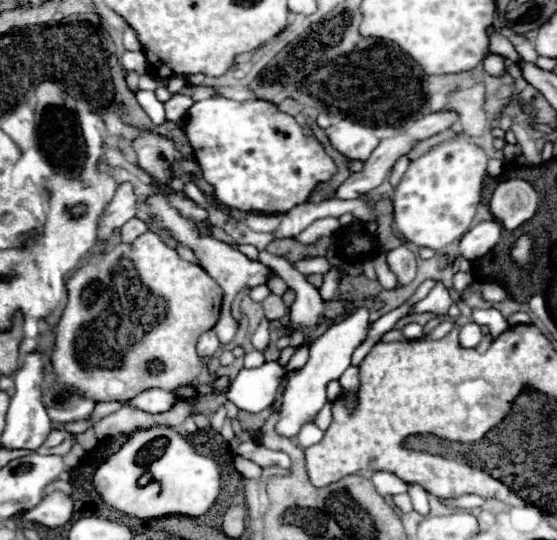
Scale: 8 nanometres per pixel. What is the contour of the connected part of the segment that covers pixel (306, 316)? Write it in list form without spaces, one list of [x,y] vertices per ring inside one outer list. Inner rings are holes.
[[[262,251],[258,259],[266,267],[270,267],[278,277],[282,277],[290,289],[296,291],[296,301],[294,301],[294,305],[290,309],[290,321],[292,321],[294,329],[304,329],[304,335],[310,337],[312,341],[316,341],[330,327],[332,321],[336,321],[336,319],[340,319],[340,317],[344,317],[344,315],[348,315],[352,311],[352,307],[346,301],[342,301],[342,299],[334,299],[330,303],[324,303],[322,297],[320,297],[320,293],[318,293],[318,289],[306,281],[306,275],[302,275],[298,269],[294,269],[294,265],[288,263],[286,259],[276,257],[276,255],[268,253],[268,251]]]

